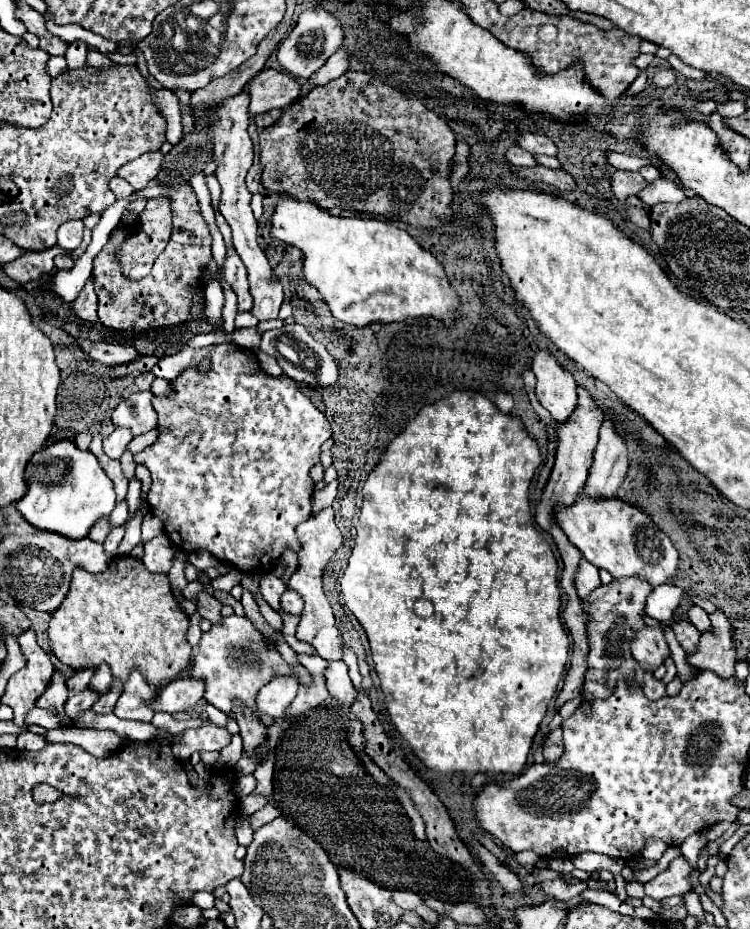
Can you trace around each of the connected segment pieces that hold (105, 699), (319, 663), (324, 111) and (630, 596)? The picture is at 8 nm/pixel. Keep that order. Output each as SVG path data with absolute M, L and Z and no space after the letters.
M114 679L112 685L110 685L110 689L98 699L98 703L96 703L92 709L94 709L96 713L112 713L114 705L116 705L116 701L118 701L118 697L120 697L120 693L122 693L122 683L120 683L118 679Z
M300 655L298 661L306 667L312 674L324 675L327 668L327 661L318 656Z
M346 71L340 79L330 83L330 87L316 87L308 95L296 99L290 107L284 109L282 117L274 125L270 125L262 131L262 135L260 135L260 163L264 169L262 183L272 193L286 191L286 193L296 195L298 199L314 199L320 207L326 207L326 209L338 209L338 211L346 209L346 211L358 211L358 213L366 211L366 213L384 215L390 221L410 223L414 227L438 227L446 217L448 203L452 201L452 187L450 187L452 171L448 171L448 169L450 169L450 161L454 157L454 147L456 147L456 139L454 139L454 133L450 131L450 127L436 113L428 111L422 101L410 99L404 93L384 85L382 81L376 81L374 77L370 77L366 73Z
M640 577L614 579L608 585L600 585L590 599L582 601L582 607L590 611L590 667L584 677L584 701L610 695L610 687L622 675L634 675L634 657L630 653L630 639L640 623L646 597L652 593L652 585Z

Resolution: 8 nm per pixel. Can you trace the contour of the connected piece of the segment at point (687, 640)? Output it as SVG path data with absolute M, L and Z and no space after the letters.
M668 621L668 625L674 629L676 639L684 647L684 651L692 653L696 649L696 645L698 645L698 637L700 637L698 629L690 621Z

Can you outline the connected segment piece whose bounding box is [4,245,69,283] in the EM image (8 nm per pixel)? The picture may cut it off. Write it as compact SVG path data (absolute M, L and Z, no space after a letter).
M58 245L52 247L52 249L48 249L48 251L40 251L40 253L34 253L34 251L26 253L26 251L24 251L24 255L20 255L20 259L14 259L14 261L6 263L6 265L4 265L4 271L6 271L12 279L16 279L16 281L20 281L20 283L28 283L28 281L38 279L42 273L52 271L52 267L54 267L52 259L54 259L56 255L64 253L68 254L69 251L58 247Z

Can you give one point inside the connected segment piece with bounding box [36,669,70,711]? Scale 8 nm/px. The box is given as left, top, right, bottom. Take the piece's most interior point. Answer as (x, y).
(56, 693)

